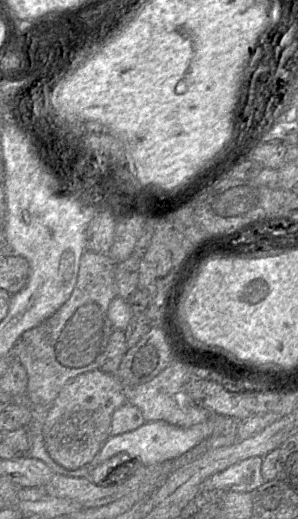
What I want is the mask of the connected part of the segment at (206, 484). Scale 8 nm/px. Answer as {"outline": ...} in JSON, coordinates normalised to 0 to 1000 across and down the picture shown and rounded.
{"outline":[[[839,881],[721,911],[681,929],[674,944],[849,948],[889,927],[876,913],[879,882]]]}

